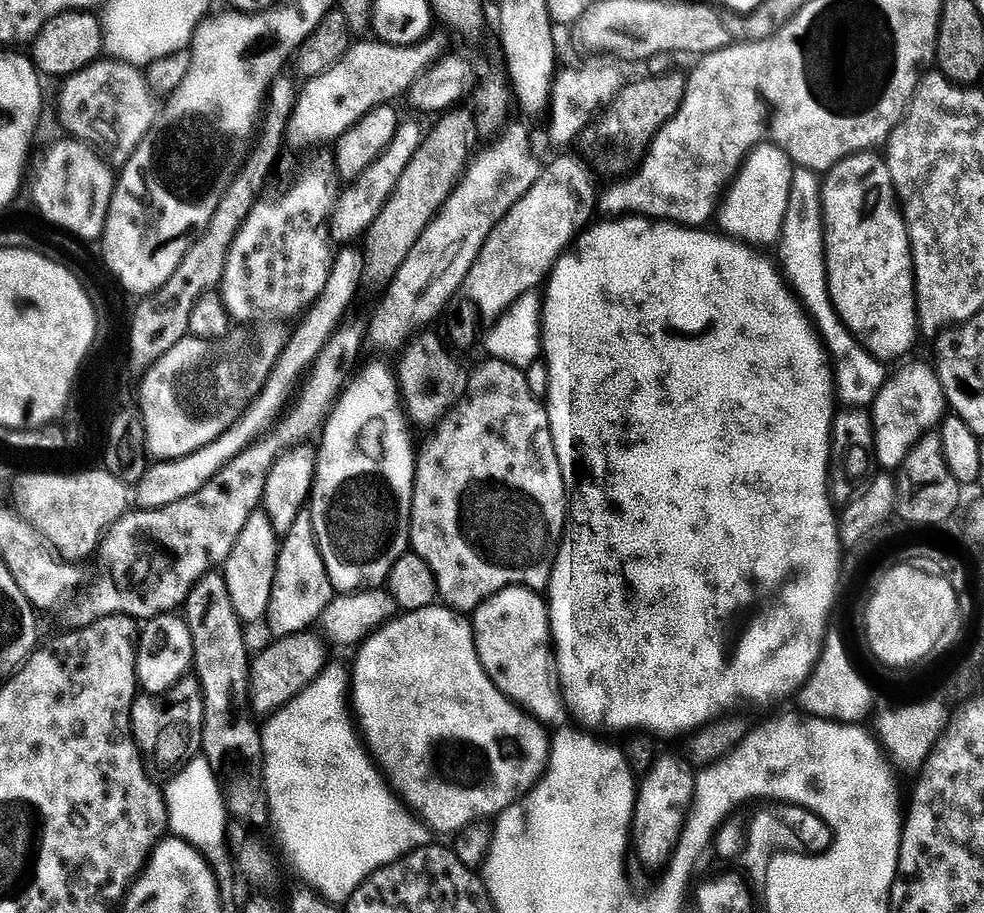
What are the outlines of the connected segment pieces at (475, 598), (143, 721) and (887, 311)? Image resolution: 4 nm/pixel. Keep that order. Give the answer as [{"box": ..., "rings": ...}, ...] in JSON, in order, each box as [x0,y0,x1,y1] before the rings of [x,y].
[{"box":[411,358,568,614],"rings":[[[488,358],[485,361],[485,364],[471,369],[463,396],[438,420],[435,427],[431,429],[433,430],[432,437],[425,442],[424,449],[422,447],[419,449],[412,496],[411,551],[420,556],[422,562],[426,562],[426,566],[430,566],[430,570],[435,574],[439,599],[447,607],[461,614],[475,612],[478,605],[507,588],[547,589],[552,577],[552,566],[556,563],[556,555],[559,554],[560,544],[564,541],[564,528],[568,524],[568,491],[562,478],[562,466],[558,466],[558,454],[554,450],[554,438],[550,430],[547,407],[542,403],[541,397],[539,400],[532,393],[532,388],[528,385],[527,378],[524,377],[527,375],[521,369],[496,359]]]},{"box":[132,675,204,766],"rings":[[[187,675],[163,695],[139,695],[132,708],[132,735],[142,752],[152,754],[156,763],[162,766],[181,765],[195,757],[203,749],[204,741],[204,691],[195,675]]]},{"box":[823,155,918,362],"rings":[[[874,155],[845,156],[823,181],[828,289],[838,318],[869,354],[881,362],[903,361],[918,337],[916,271],[890,170]]]}]

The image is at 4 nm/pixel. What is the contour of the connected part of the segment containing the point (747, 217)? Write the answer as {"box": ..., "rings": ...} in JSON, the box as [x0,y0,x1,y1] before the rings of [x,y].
{"box":[718,142,794,246],"rings":[[[765,142],[741,164],[734,181],[726,192],[726,201],[718,214],[718,221],[729,237],[749,246],[775,245],[786,218],[786,206],[790,202],[790,186],[794,165],[791,158],[778,150],[776,145]]]}

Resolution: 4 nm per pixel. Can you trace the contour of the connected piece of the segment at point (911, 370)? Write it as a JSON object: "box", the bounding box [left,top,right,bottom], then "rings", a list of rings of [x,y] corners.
{"box":[870,363,946,470],"rings":[[[931,363],[907,364],[897,376],[889,375],[885,379],[876,403],[870,408],[872,424],[876,427],[874,456],[884,470],[899,469],[911,454],[912,447],[924,436],[939,429],[946,416],[944,387],[940,385],[935,367]]]}

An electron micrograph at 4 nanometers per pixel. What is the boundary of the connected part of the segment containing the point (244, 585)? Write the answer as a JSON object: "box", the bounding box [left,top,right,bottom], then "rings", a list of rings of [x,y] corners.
{"box":[224,509,280,623],"rings":[[[257,509],[248,518],[224,564],[228,593],[243,623],[263,621],[267,617],[270,594],[273,592],[273,582],[276,577],[279,545],[280,534],[274,530],[272,520],[265,510]]]}

